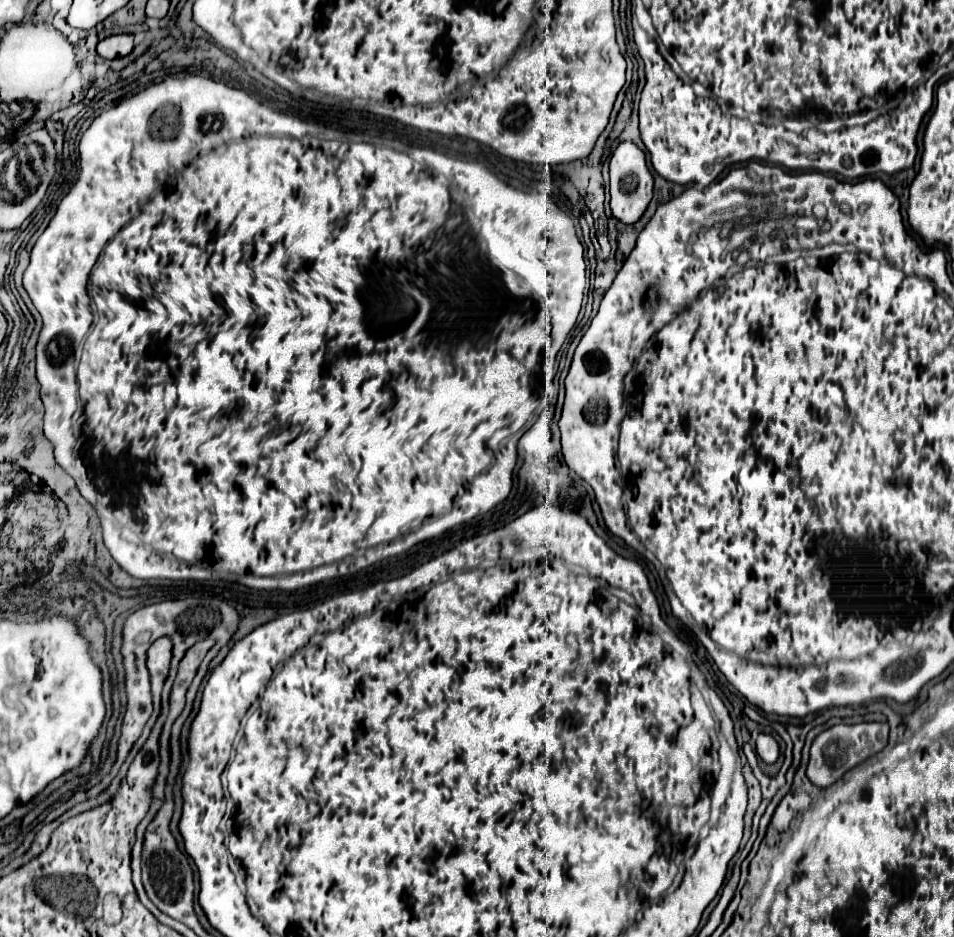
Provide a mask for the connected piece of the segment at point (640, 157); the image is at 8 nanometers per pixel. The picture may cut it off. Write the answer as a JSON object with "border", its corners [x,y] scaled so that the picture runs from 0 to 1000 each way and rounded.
{"border":[[[660,149],[650,152],[639,169],[639,209],[642,209],[639,222],[644,233],[648,233],[654,239],[669,237],[683,213],[683,201],[686,201],[686,190],[679,181],[677,164]]]}

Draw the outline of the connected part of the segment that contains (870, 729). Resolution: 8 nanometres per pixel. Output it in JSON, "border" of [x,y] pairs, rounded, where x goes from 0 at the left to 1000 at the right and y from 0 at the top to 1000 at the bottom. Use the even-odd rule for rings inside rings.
{"border":[[[906,771],[906,773],[878,773],[864,779],[860,785],[853,788],[848,803],[848,813],[845,827],[851,837],[866,841],[883,830],[891,820],[912,809],[912,805],[920,805],[931,794],[931,773],[929,771]]]}

